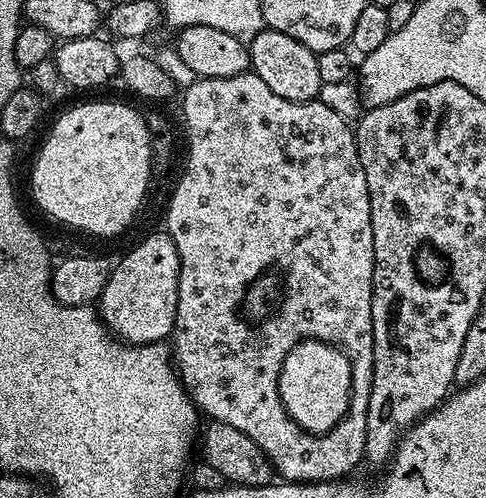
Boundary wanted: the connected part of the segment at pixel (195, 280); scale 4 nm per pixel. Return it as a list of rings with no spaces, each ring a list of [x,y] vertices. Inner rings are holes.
[[[253,72],[237,74],[236,76],[224,76],[223,78],[198,78],[191,86],[185,87],[182,98],[182,118],[186,121],[186,142],[190,145],[190,151],[186,154],[186,175],[178,182],[174,195],[170,198],[170,207],[166,210],[165,233],[169,234],[171,240],[176,244],[176,252],[180,256],[180,280],[178,281],[178,307],[176,308],[176,324],[172,335],[172,361],[182,379],[182,386],[190,394],[190,399],[198,407],[199,411],[207,419],[232,424],[232,428],[240,428],[248,440],[256,440],[256,444],[266,453],[267,460],[274,467],[275,475],[279,479],[288,482],[332,482],[342,480],[353,466],[363,465],[364,462],[364,440],[366,439],[366,425],[368,424],[368,396],[372,392],[372,368],[374,367],[374,341],[372,340],[372,280],[374,279],[374,245],[372,244],[372,212],[370,211],[370,197],[368,196],[368,180],[364,180],[364,168],[360,164],[358,155],[358,140],[351,123],[342,118],[330,107],[326,107],[319,100],[312,102],[293,102],[284,100],[284,96],[276,96],[260,76]],[[316,338],[319,340],[333,340],[339,350],[343,350],[350,357],[352,368],[352,393],[350,396],[350,407],[348,412],[335,424],[326,434],[310,434],[307,430],[301,430],[297,424],[290,419],[284,404],[278,395],[278,370],[284,364],[288,352],[300,340]]]

